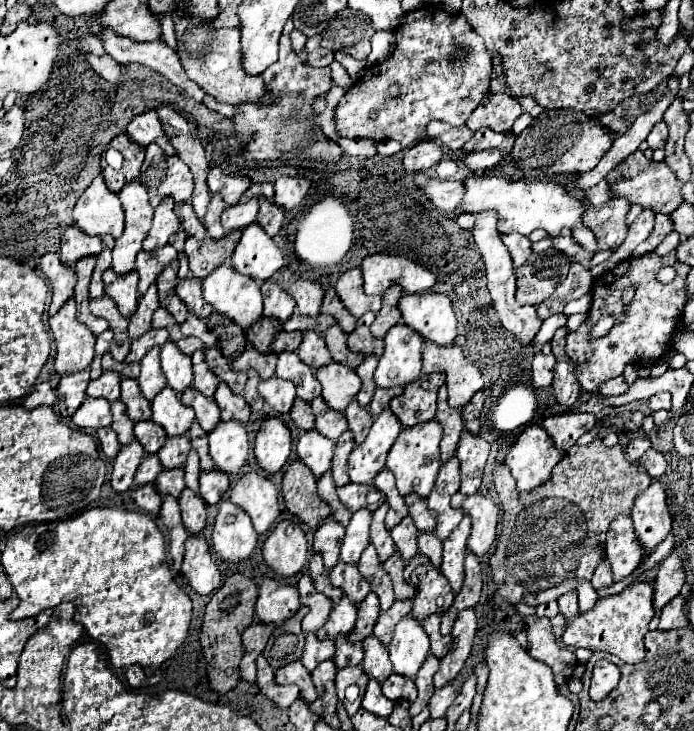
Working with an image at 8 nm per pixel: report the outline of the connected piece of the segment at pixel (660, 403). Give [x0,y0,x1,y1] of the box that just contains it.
[649,392,671,410]

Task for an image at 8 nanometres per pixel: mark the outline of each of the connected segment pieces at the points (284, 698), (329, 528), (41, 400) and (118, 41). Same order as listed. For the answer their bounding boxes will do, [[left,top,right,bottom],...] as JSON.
[[257,654,299,708],[313,516,345,570],[23,382,55,410],[97,26,205,102]]

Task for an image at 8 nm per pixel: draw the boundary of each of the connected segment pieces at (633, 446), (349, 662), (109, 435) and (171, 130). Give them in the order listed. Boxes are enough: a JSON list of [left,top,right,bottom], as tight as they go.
[[627,436,651,462],[333,636,361,668],[97,426,121,460],[157,106,211,218]]

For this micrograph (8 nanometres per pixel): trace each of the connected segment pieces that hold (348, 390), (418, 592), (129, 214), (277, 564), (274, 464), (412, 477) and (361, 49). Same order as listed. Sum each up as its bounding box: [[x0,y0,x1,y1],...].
[[315,362,361,412],[405,554,453,620],[111,180,153,274],[263,520,307,574],[253,418,291,474],[387,420,441,498],[321,8,375,60]]

